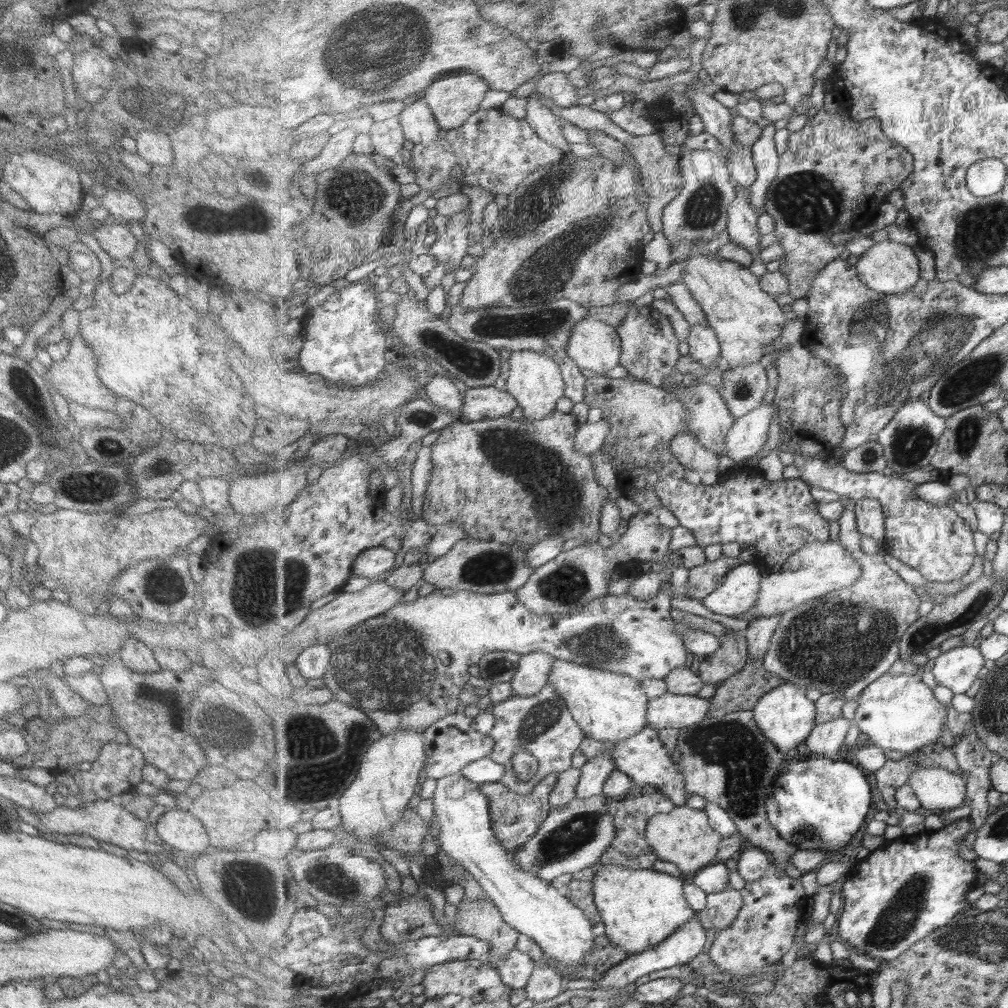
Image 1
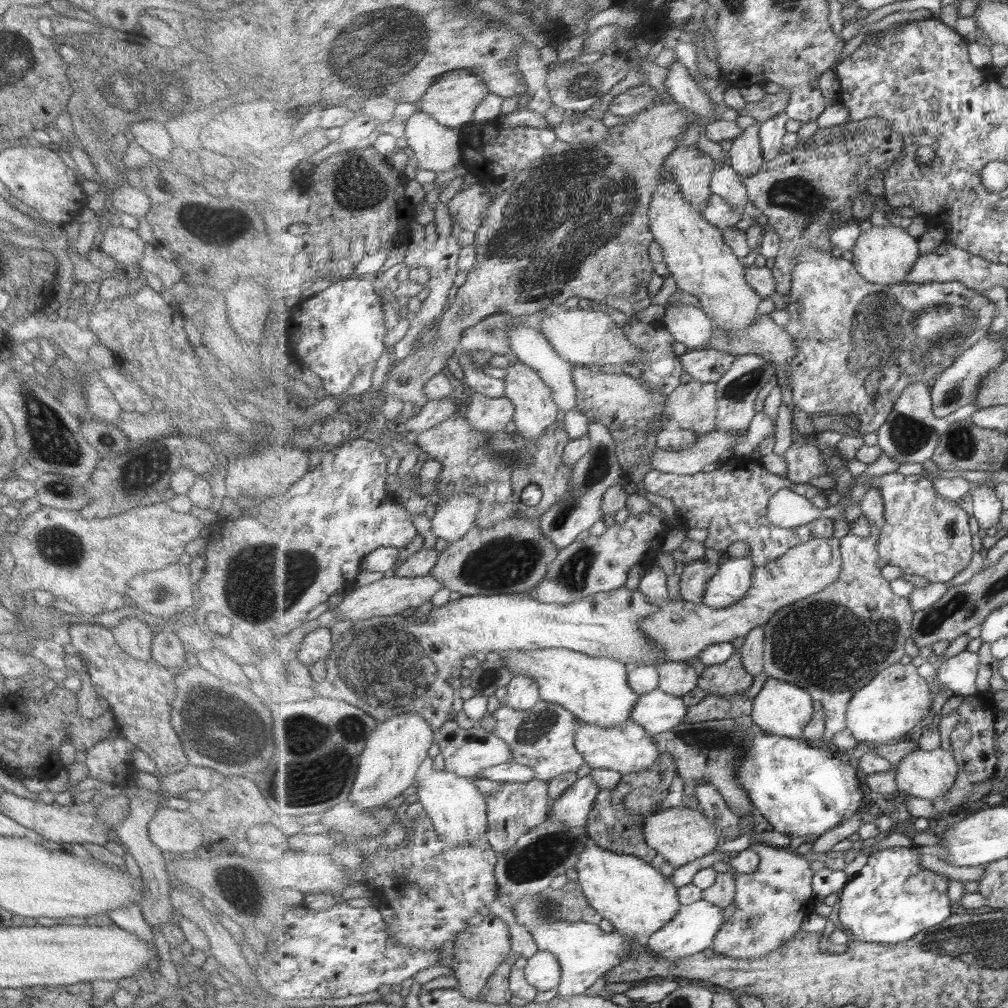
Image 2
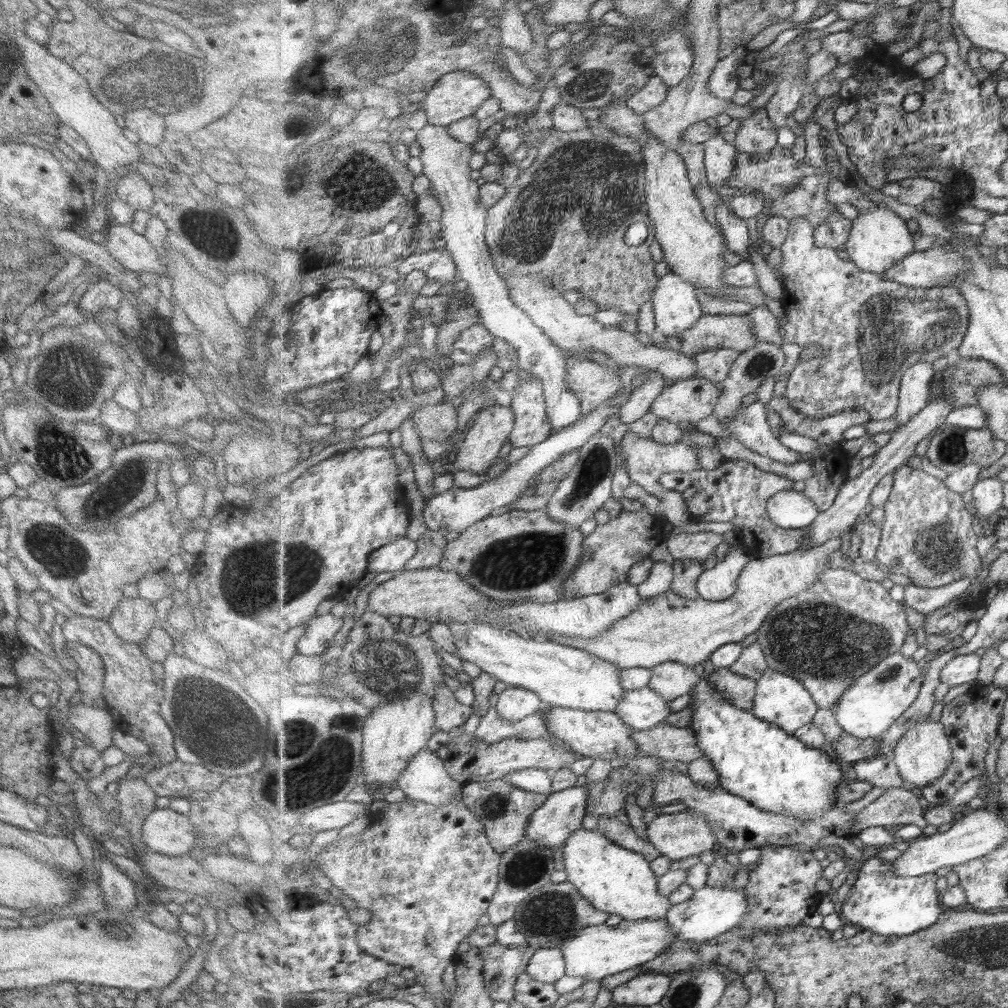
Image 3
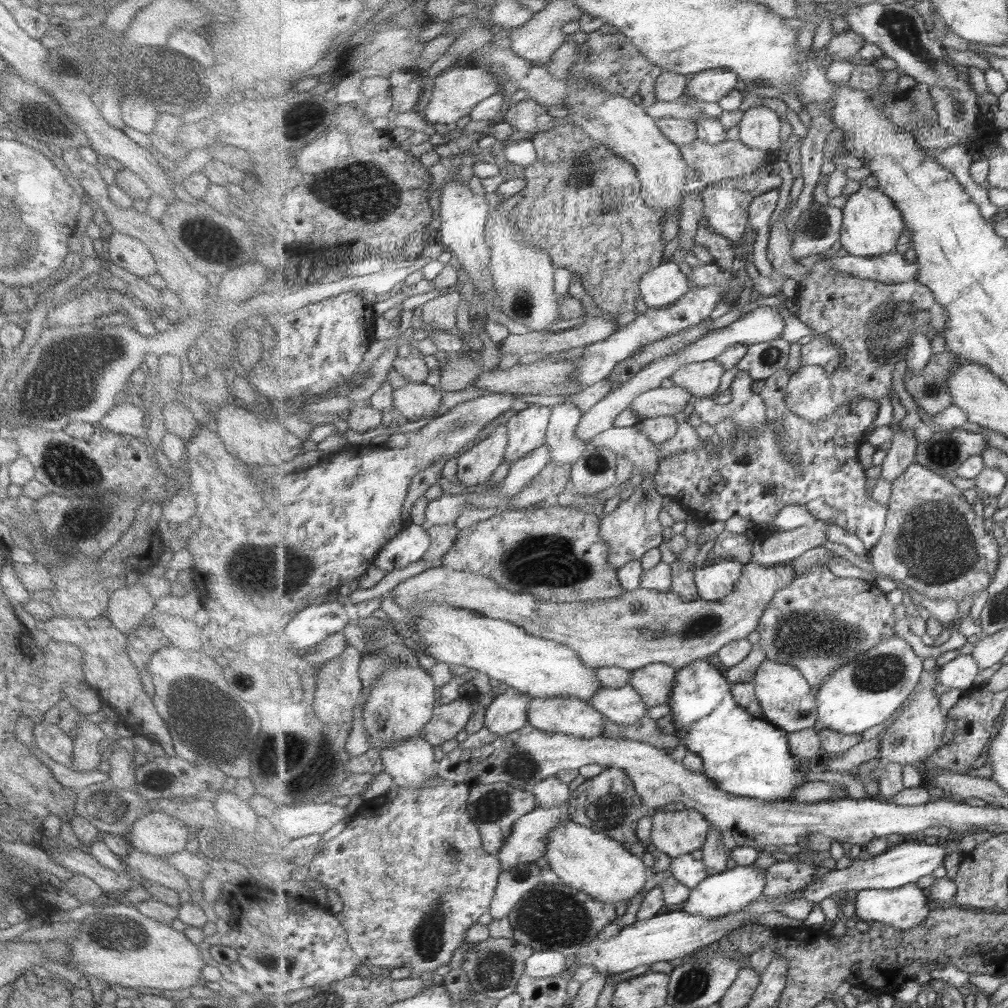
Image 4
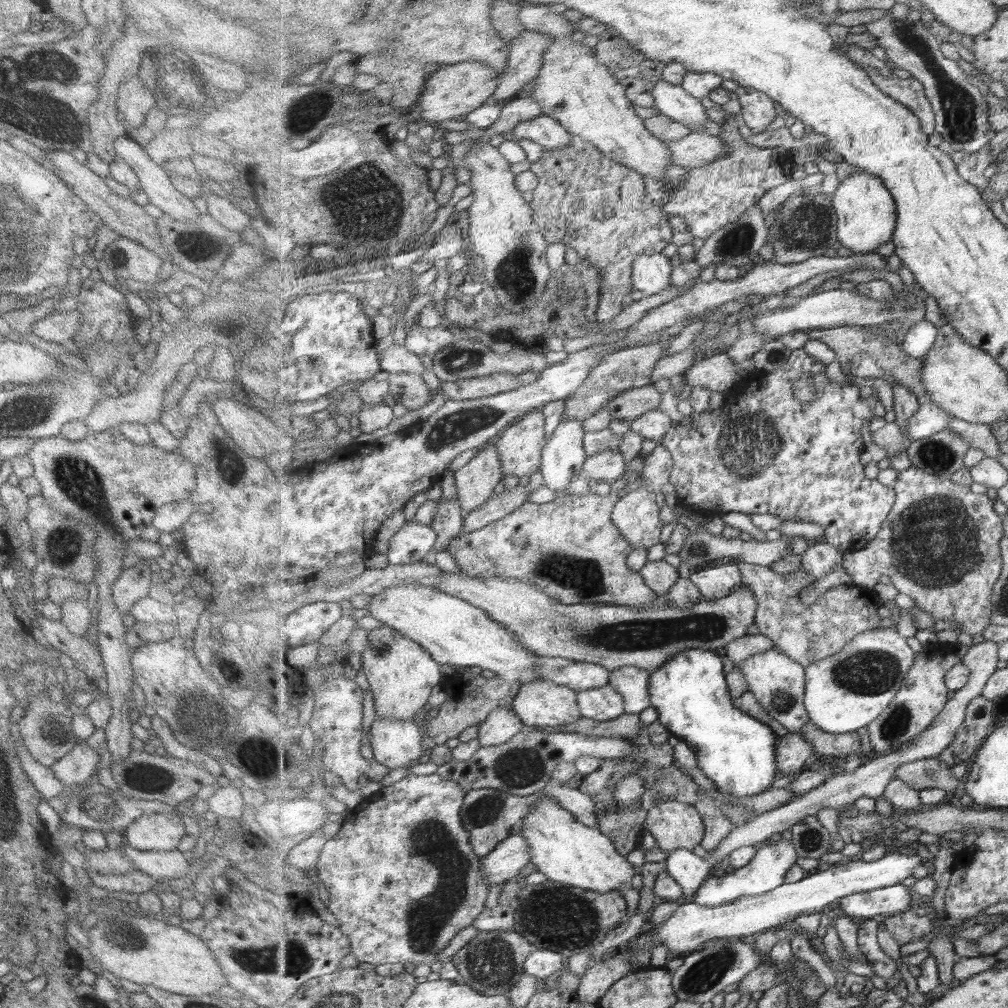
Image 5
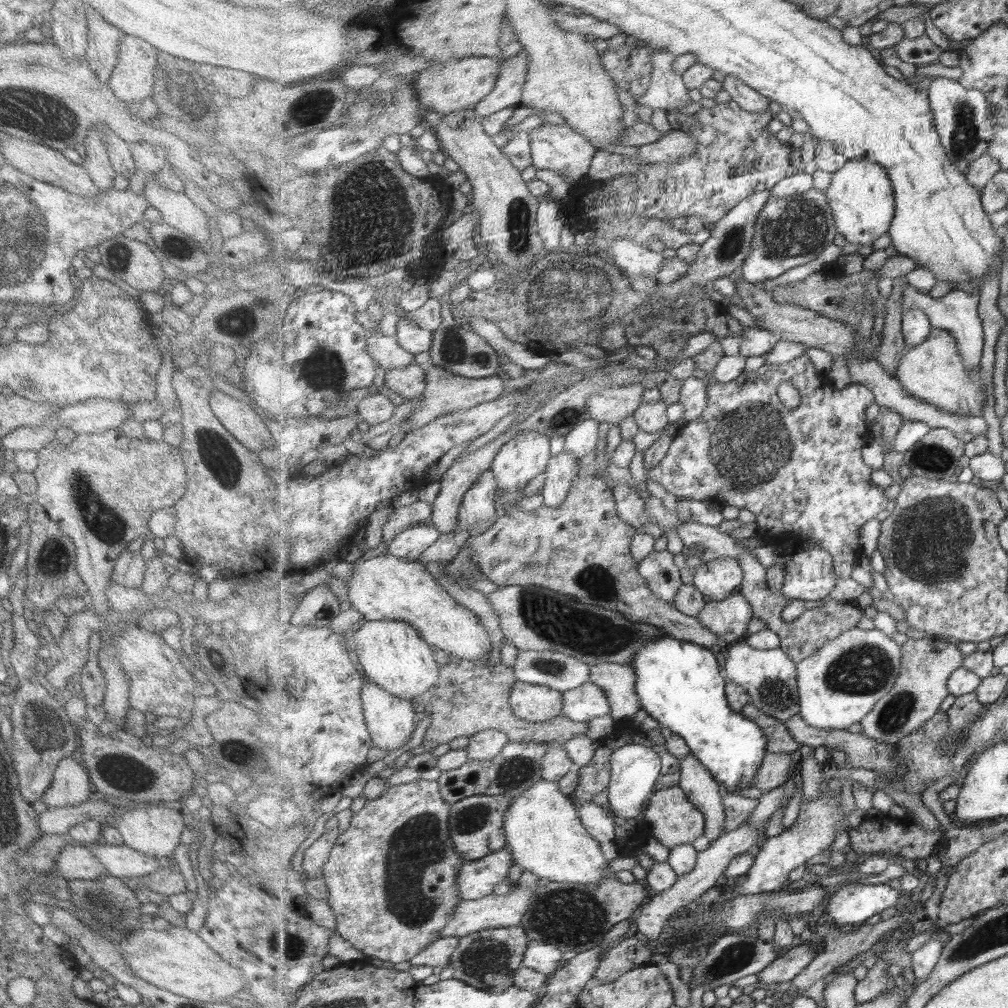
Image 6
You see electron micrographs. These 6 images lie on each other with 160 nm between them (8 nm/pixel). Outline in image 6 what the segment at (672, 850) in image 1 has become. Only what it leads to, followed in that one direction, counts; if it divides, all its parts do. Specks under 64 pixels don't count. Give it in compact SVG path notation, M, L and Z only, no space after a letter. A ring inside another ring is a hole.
M673 785L663 788L651 795L649 804L644 809L643 820L651 825L652 834L667 848L695 842L695 838L703 836L706 828L706 816L701 809L689 800L684 788Z

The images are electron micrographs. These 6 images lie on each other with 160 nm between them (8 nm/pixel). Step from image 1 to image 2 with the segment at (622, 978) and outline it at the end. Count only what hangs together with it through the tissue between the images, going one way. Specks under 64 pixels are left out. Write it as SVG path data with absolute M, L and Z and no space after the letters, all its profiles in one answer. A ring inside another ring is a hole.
M700 900L695 904L682 905L677 916L669 921L669 924L659 932L646 939L646 944L652 950L652 954L662 956L671 962L675 962L686 956L693 956L712 948L717 933L723 926L723 908L711 904L708 900Z

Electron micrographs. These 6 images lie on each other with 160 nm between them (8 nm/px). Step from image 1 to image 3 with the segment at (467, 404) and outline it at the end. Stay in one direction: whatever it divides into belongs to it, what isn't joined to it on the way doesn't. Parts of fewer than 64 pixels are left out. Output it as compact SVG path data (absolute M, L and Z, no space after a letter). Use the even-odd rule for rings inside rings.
M488 402L474 416L472 426L466 431L465 437L459 441L459 449L450 472L469 470L477 474L486 474L487 469L495 464L501 448L510 440L514 429L515 413L511 407L500 405L497 402Z

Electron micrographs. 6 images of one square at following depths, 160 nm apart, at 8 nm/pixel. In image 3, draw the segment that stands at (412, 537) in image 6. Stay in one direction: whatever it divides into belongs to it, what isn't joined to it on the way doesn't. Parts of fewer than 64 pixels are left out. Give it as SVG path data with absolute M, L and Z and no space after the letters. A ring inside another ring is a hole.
M400 539L375 551L369 558L369 573L406 571L405 566L417 555L418 541Z

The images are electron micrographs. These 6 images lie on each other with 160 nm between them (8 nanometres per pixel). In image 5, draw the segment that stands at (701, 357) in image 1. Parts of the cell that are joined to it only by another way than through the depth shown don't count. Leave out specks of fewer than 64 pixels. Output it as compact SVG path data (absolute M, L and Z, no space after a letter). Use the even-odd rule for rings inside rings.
M644 254L640 256L634 262L633 278L634 278L634 288L637 290L642 290L644 295L655 296L656 294L661 294L665 292L668 288L673 288L672 272L673 264L671 264L671 257L665 256L665 254Z

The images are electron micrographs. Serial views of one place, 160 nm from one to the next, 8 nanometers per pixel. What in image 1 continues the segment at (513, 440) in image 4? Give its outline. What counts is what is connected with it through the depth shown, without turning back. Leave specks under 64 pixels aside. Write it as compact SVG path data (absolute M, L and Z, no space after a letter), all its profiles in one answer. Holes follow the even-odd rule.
M519 350L512 352L507 361L509 372L505 389L518 400L523 408L523 416L529 420L541 420L551 414L557 402L566 396L566 382L561 367L555 362L555 359L547 354L535 352L535 350Z

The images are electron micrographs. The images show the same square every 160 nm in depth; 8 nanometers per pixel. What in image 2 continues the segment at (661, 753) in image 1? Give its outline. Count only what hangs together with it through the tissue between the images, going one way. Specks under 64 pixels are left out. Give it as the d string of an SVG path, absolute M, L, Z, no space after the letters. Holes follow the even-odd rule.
M580 720L576 725L578 726L578 733L576 734L577 750L584 756L592 769L609 769L629 774L657 767L660 748L654 741L653 734L637 721L628 720L623 724L609 728L599 728L596 724L580 722Z

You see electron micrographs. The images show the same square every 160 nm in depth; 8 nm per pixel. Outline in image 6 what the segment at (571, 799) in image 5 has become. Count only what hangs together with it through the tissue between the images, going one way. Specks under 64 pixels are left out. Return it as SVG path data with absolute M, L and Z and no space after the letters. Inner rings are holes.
M583 801L577 806L581 823L585 825L588 832L600 841L604 849L605 856L610 861L616 859L618 854L617 844L615 844L615 823L614 816L602 806L594 802Z

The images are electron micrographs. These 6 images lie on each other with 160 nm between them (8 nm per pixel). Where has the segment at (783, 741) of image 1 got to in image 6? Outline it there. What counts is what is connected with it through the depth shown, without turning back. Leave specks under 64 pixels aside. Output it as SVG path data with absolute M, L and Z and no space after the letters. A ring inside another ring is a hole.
M745 640L729 645L724 664L726 682L739 684L747 690L763 712L774 716L784 723L800 714L800 692L797 688L797 662L781 647L771 650L753 648Z

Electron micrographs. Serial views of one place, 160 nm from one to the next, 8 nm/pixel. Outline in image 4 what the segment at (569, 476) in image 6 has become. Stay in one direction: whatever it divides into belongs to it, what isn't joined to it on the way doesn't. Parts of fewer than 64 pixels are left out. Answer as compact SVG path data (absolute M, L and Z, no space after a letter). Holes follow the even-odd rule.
M569 402L552 407L546 440L552 462L573 466L582 457L587 443L576 435L576 428L583 415L584 412Z

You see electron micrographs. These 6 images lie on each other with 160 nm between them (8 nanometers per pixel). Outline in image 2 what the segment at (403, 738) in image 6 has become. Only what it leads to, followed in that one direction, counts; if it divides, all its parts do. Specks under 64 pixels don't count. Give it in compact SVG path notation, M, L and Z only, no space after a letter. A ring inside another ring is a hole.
M427 757L417 771L415 782L418 802L423 810L432 817L433 825L448 846L475 844L488 832L488 804L485 795L477 786L476 780L462 777L453 772L433 769L433 758Z

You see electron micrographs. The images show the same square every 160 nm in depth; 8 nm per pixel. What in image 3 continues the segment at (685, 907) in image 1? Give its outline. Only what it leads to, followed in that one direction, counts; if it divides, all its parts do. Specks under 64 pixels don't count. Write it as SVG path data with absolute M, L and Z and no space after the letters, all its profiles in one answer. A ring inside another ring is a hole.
M581 828L561 847L567 880L591 901L595 908L621 916L622 920L663 920L672 900L660 890L659 876L641 853L617 845L599 832Z

